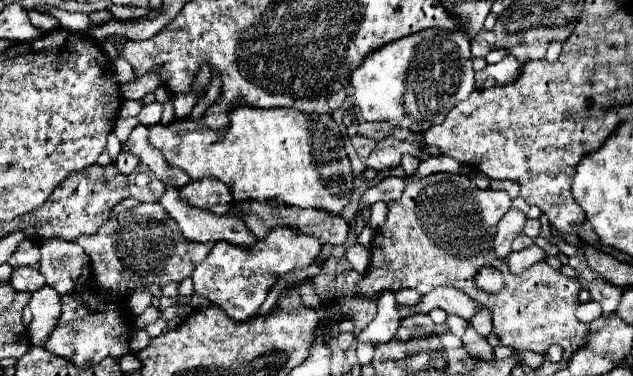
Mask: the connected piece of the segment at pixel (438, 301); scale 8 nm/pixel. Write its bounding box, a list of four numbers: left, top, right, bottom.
[398,287,480,321]

